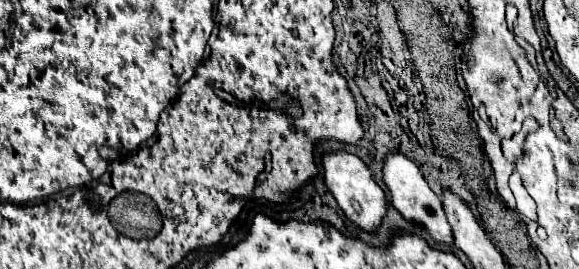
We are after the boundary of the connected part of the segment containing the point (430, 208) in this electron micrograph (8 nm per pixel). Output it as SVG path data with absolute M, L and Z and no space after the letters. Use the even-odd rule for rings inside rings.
M388 154L386 162L384 162L384 182L392 194L392 206L410 222L420 224L432 238L436 244L444 244L444 246L454 246L454 236L450 230L450 224L446 220L446 212L442 210L442 202L440 198L430 190L430 186L426 184L420 168L408 160L402 154Z

